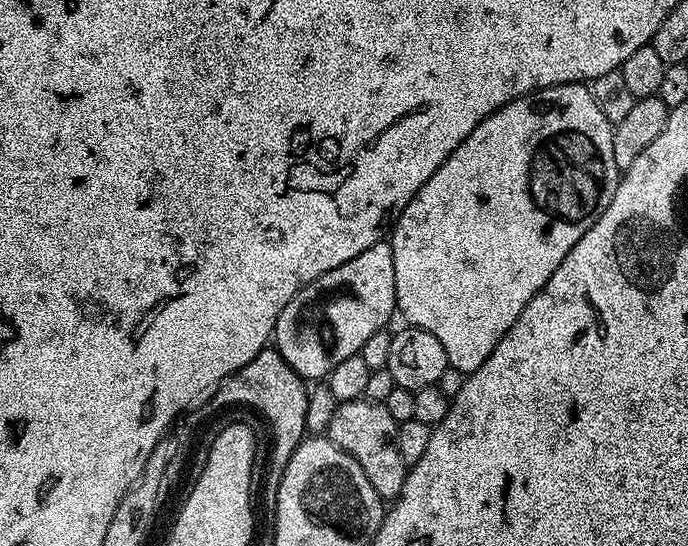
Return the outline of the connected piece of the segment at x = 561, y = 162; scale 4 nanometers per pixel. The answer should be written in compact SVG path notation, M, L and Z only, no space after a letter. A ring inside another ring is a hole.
M587 83L555 84L549 88L537 88L534 92L527 92L526 95L519 96L517 100L510 101L510 103L502 106L494 114L490 114L482 122L478 122L478 126L474 126L474 130L470 130L468 137L448 155L446 162L442 162L442 166L438 166L438 170L434 170L434 174L430 174L430 178L424 183L422 190L418 190L418 194L414 194L414 198L408 203L406 210L402 210L402 214L396 219L396 223L390 229L390 243L392 253L394 254L396 307L399 315L402 314L408 319L405 321L411 327L426 330L430 334L434 334L434 338L438 338L438 342L442 342L442 350L446 350L448 367L465 374L478 370L478 366L482 366L482 362L486 362L486 358L490 358L494 346L498 346L498 342L506 334L506 330L510 330L510 326L514 326L518 314L522 314L522 310L530 302L530 298L534 298L534 294L538 294L538 290L542 290L542 286L546 286L546 282L550 282L550 274L554 274L554 270L558 270L558 266L562 266L562 258L566 258L566 254L570 254L570 250L574 250L574 242L578 242L578 238L582 238L582 234L586 234L586 230L590 230L590 226L594 226L594 222L598 222L598 218L606 210L606 206L610 206L610 198L614 198L614 190L620 185L620 177L622 175L622 169L614 162L613 127L614 125L606 118L606 114L602 114L602 110L598 110L598 102L594 102L594 94Z

